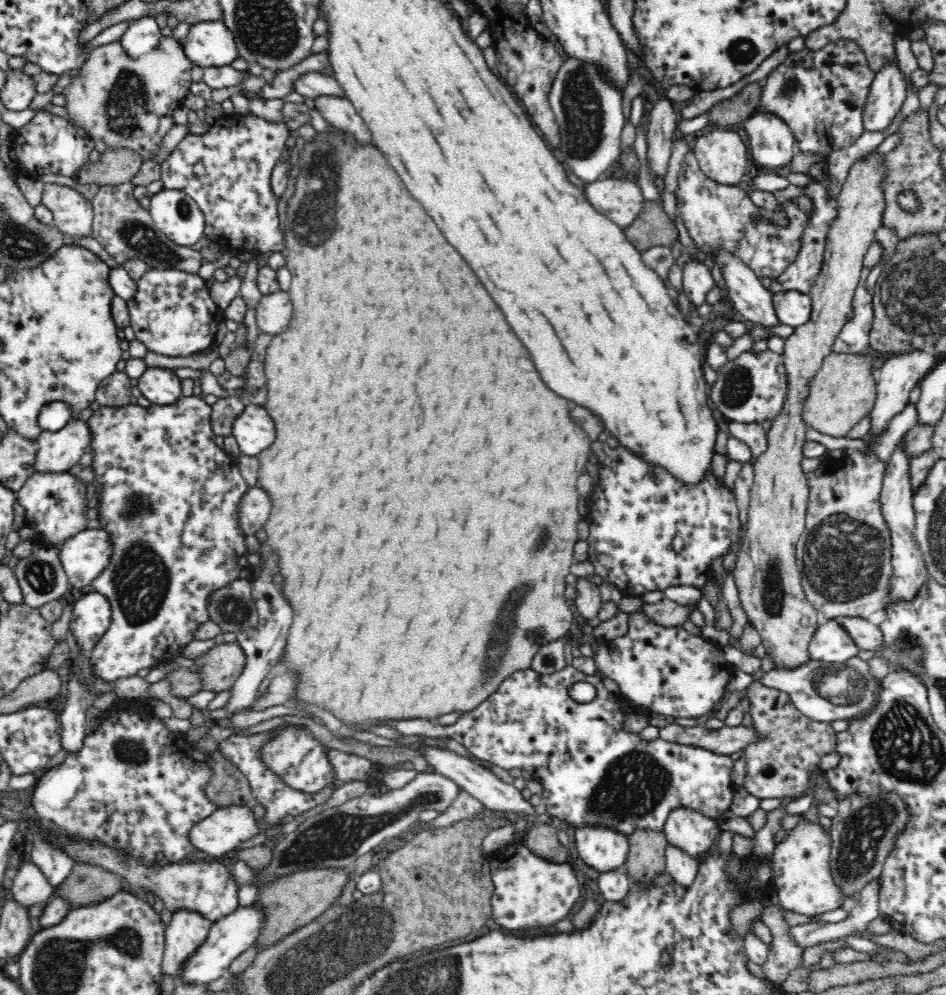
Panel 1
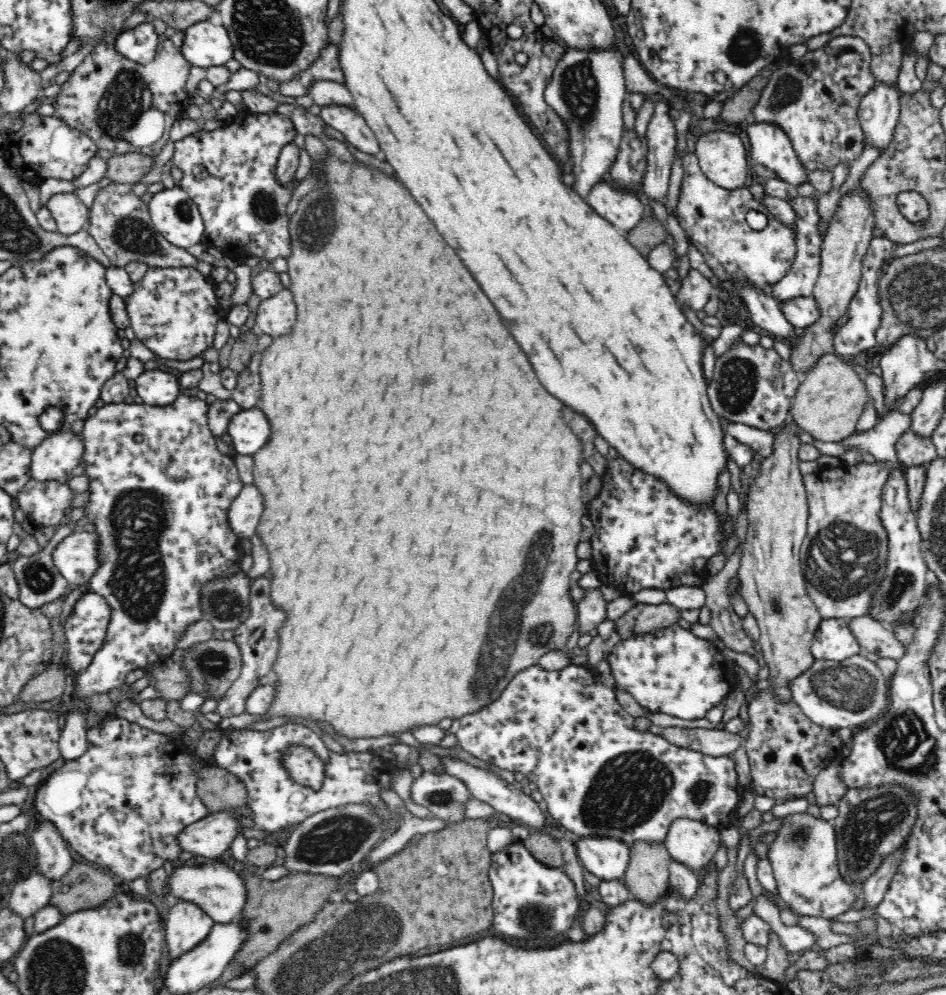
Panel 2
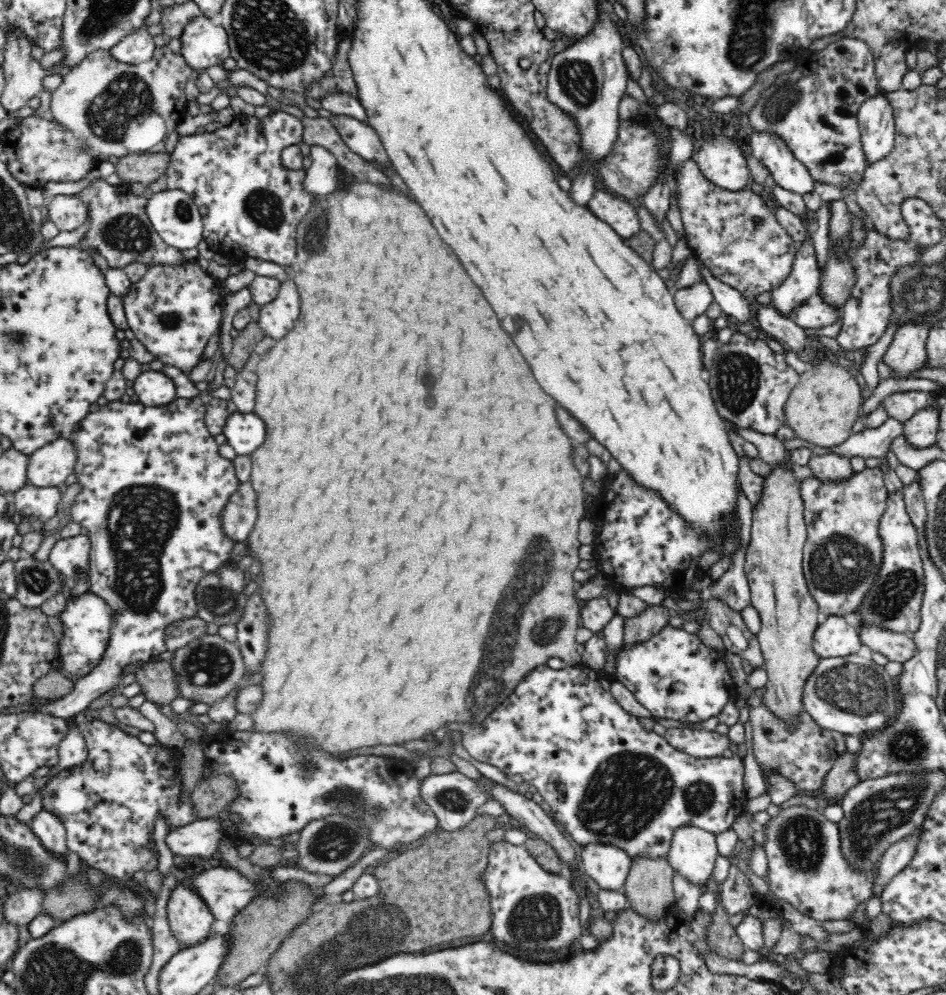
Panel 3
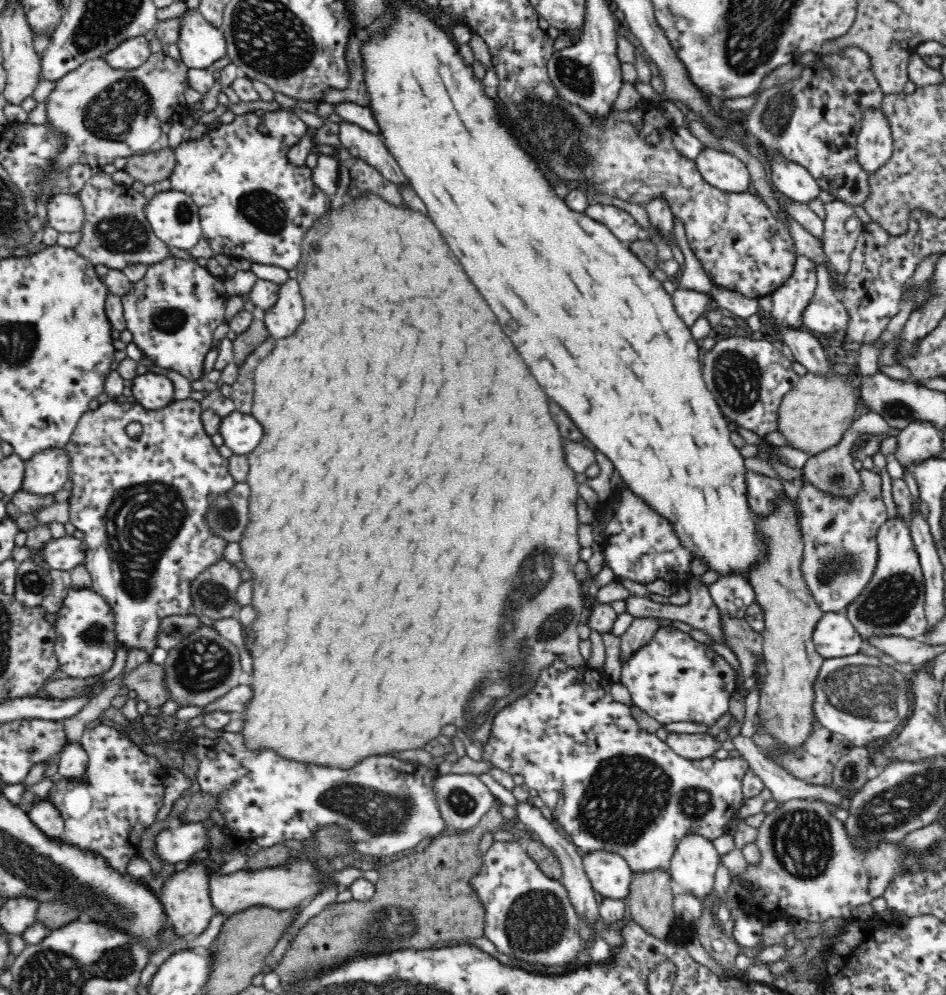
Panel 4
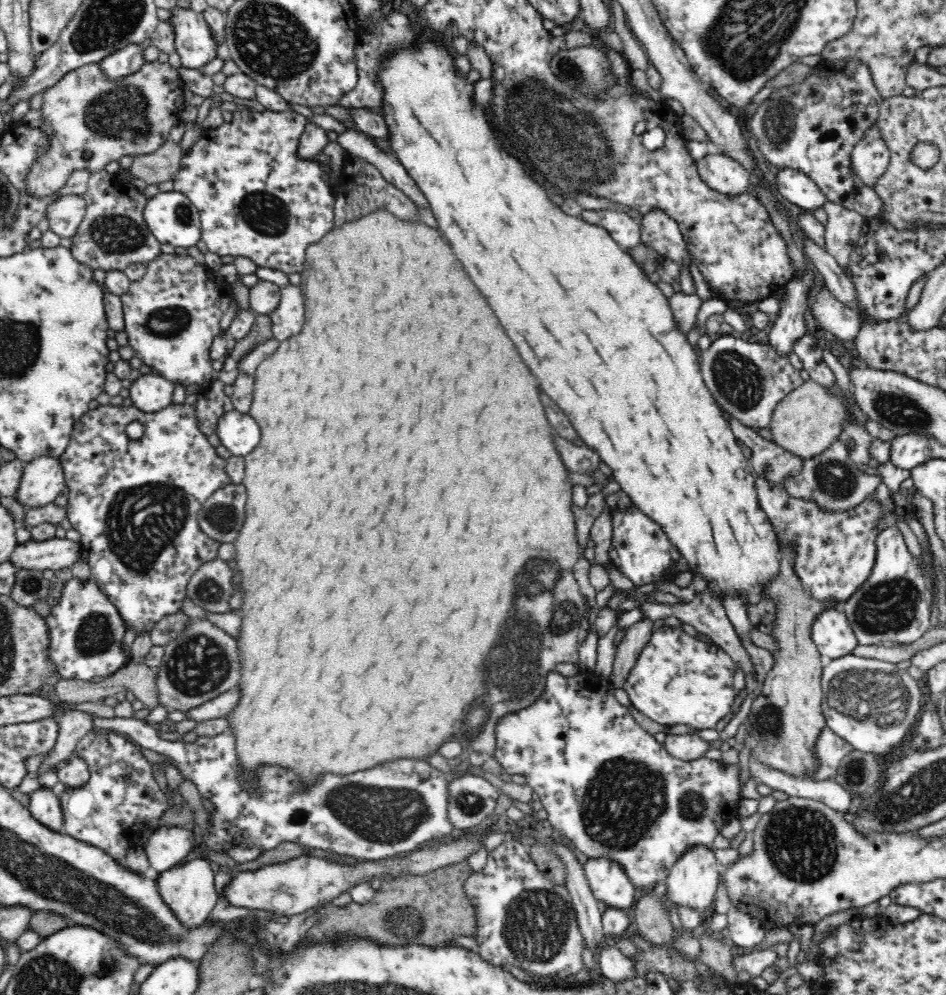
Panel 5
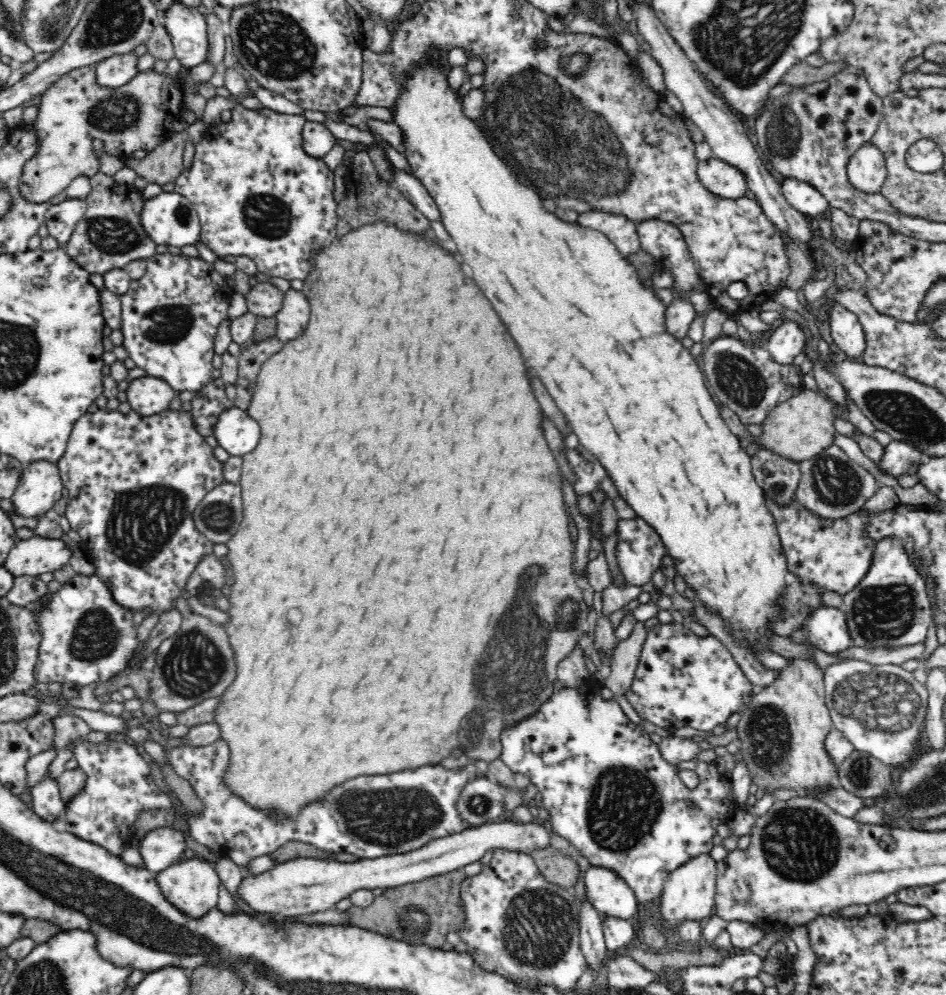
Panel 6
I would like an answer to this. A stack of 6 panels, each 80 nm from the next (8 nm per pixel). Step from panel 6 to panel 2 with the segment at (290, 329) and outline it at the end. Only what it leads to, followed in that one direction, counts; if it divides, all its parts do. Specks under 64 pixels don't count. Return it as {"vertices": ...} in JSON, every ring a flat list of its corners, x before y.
{"vertices":[[282,287,274,296,260,301,256,310,255,329,271,337,281,337,294,326,296,322,296,304,289,287]]}

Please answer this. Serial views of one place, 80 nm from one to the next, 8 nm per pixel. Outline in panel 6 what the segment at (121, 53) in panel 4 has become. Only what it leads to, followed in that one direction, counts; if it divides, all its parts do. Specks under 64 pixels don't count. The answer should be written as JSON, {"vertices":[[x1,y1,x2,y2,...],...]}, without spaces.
{"vertices":[[134,53,114,55,95,64,96,83,99,88,116,90,126,86,139,72]]}

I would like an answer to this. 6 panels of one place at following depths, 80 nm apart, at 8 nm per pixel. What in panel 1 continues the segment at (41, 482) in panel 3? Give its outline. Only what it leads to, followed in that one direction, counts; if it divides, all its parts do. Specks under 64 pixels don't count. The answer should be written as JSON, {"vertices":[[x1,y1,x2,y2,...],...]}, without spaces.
{"vertices":[[76,421,69,423,57,432,43,431,36,441,36,474,62,474,86,453,90,447,91,433,86,423]]}

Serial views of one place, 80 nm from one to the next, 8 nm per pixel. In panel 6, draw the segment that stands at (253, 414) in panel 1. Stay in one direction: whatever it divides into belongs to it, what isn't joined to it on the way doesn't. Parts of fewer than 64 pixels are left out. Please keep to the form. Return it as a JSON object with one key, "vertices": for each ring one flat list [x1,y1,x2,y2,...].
{"vertices":[[233,406,220,414,213,435,230,456,244,457,253,452,260,441,259,425,246,411]]}

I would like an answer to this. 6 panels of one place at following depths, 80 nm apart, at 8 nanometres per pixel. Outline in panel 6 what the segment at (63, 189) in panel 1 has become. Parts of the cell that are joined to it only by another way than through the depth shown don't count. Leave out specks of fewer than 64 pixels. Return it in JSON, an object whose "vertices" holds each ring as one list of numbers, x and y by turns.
{"vertices":[[78,199,63,200,48,208,45,214,48,235,60,245,67,243,76,224,85,217,86,209,87,202]]}

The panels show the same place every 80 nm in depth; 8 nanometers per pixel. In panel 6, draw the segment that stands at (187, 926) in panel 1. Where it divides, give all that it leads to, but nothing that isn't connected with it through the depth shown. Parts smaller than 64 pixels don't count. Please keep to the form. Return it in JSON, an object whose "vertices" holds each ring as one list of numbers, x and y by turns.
{"vertices":[[201,857,193,859,183,858,176,864,172,864,155,874,156,882,161,888,164,897,180,909,184,914,192,916,194,919,200,919,206,915,212,908,218,905,221,881,218,873,214,870,214,863,204,860]]}

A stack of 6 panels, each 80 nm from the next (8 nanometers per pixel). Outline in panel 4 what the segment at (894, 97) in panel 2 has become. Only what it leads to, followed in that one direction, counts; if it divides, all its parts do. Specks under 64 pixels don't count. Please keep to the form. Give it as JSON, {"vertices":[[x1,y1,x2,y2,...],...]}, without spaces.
{"vertices":[[870,109,863,116,856,149,856,161,866,174,874,174,893,153,892,135,881,109]]}

